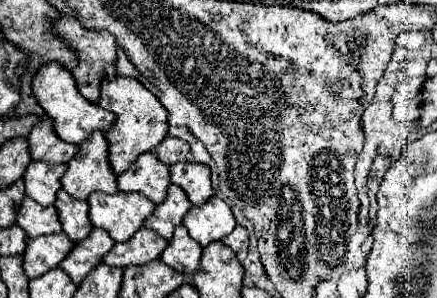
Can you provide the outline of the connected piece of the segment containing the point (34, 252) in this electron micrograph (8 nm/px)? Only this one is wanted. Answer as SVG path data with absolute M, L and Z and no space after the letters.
M65 233L29 239L23 253L23 269L27 277L41 277L43 273L59 267L59 263L69 255L73 247L75 243Z

